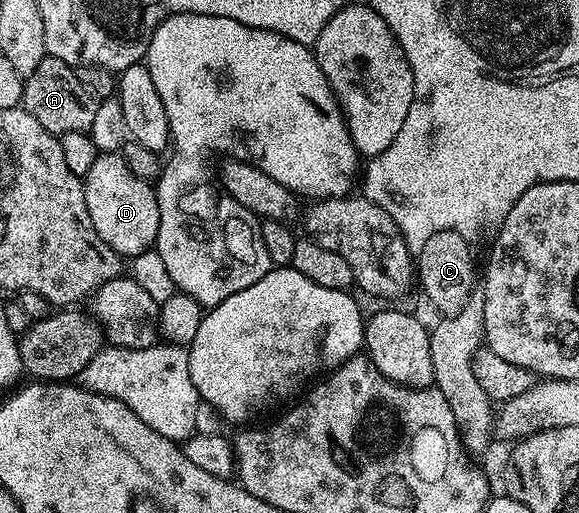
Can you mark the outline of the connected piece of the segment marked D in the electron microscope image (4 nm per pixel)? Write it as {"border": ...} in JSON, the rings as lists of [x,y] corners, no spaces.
{"border":[[[116,152],[98,154],[84,177],[82,189],[96,234],[100,234],[100,238],[104,238],[109,248],[116,250],[119,256],[133,258],[155,247],[160,226],[158,193],[148,182],[136,178],[136,174],[128,170],[122,155]]]}

